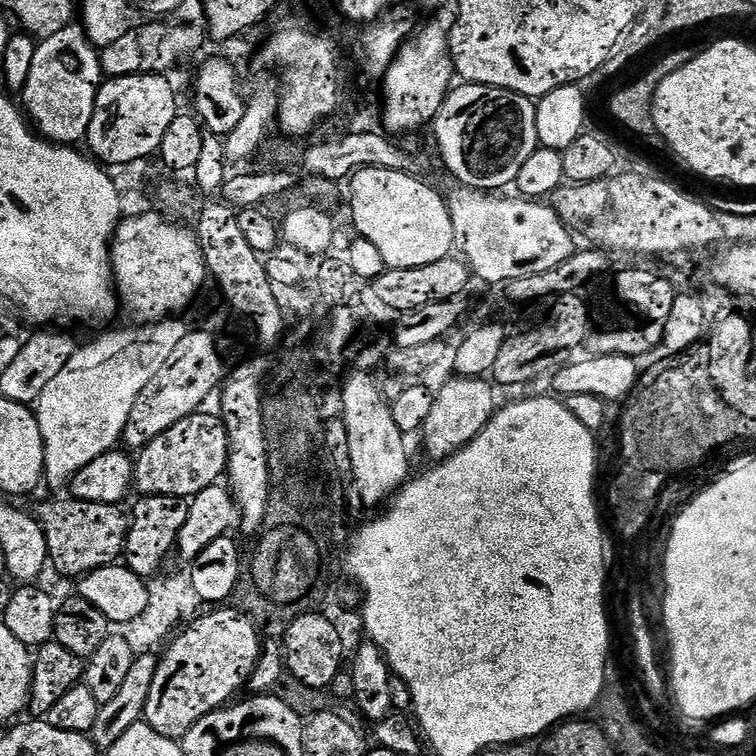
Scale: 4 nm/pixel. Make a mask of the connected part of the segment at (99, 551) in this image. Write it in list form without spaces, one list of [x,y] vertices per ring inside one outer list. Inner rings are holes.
[[[68,498],[64,500],[44,500],[34,509],[34,516],[44,528],[48,542],[48,555],[51,563],[56,563],[56,568],[64,576],[79,578],[88,576],[94,570],[106,567],[107,564],[115,564],[123,557],[124,547],[128,542],[128,530],[130,516],[123,507],[115,504],[103,504],[102,502],[86,502]]]

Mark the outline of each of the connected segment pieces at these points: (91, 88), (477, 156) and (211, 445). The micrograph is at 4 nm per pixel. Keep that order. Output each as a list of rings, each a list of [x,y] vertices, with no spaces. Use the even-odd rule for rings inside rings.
[[[69,26],[58,30],[58,34],[43,37],[37,43],[34,66],[30,66],[30,78],[22,89],[22,95],[24,95],[22,104],[35,131],[45,140],[51,140],[53,144],[79,145],[79,140],[81,143],[87,137],[90,118],[94,118],[94,106],[104,79],[105,74],[100,65],[100,52],[91,43],[83,27]]]
[[[461,83],[453,87],[444,100],[444,108],[435,118],[436,140],[440,146],[440,154],[444,164],[452,171],[453,176],[467,188],[483,188],[485,190],[504,190],[515,185],[518,170],[528,161],[530,154],[541,147],[538,138],[538,122],[536,121],[536,104],[533,97],[523,96],[505,88],[495,88],[485,84]]]
[[[201,410],[194,416],[182,418],[182,422],[170,426],[166,434],[158,434],[158,438],[139,449],[134,460],[134,488],[137,493],[140,491],[141,497],[191,498],[225,475],[229,459],[227,428],[219,415],[207,416],[206,413]]]

